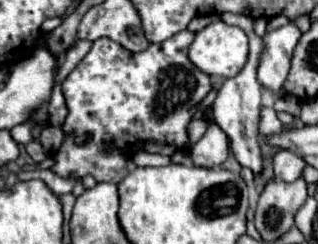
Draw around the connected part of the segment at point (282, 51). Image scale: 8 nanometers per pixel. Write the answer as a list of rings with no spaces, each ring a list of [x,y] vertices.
[[[288,23],[264,35],[264,53],[258,65],[258,81],[274,95],[282,93],[300,35],[302,31],[294,23]]]

